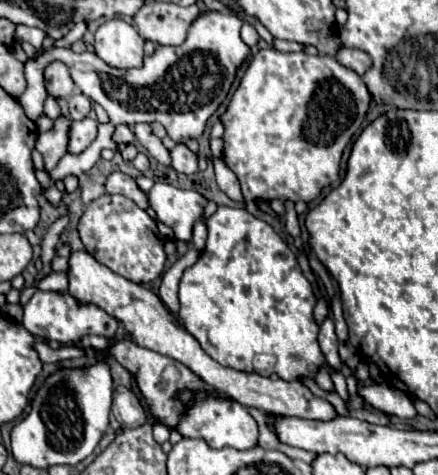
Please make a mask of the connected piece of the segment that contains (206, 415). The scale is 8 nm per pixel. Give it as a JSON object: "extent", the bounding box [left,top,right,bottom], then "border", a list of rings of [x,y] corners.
{"extent":[176,392,258,450],"border":[[[182,392],[180,398],[188,404],[188,412],[182,416],[180,424],[176,426],[176,430],[184,438],[202,438],[208,442],[210,448],[230,446],[236,450],[250,450],[250,448],[258,446],[258,424],[242,404],[228,402],[222,398],[202,396],[202,394],[194,396],[188,392]]]}

